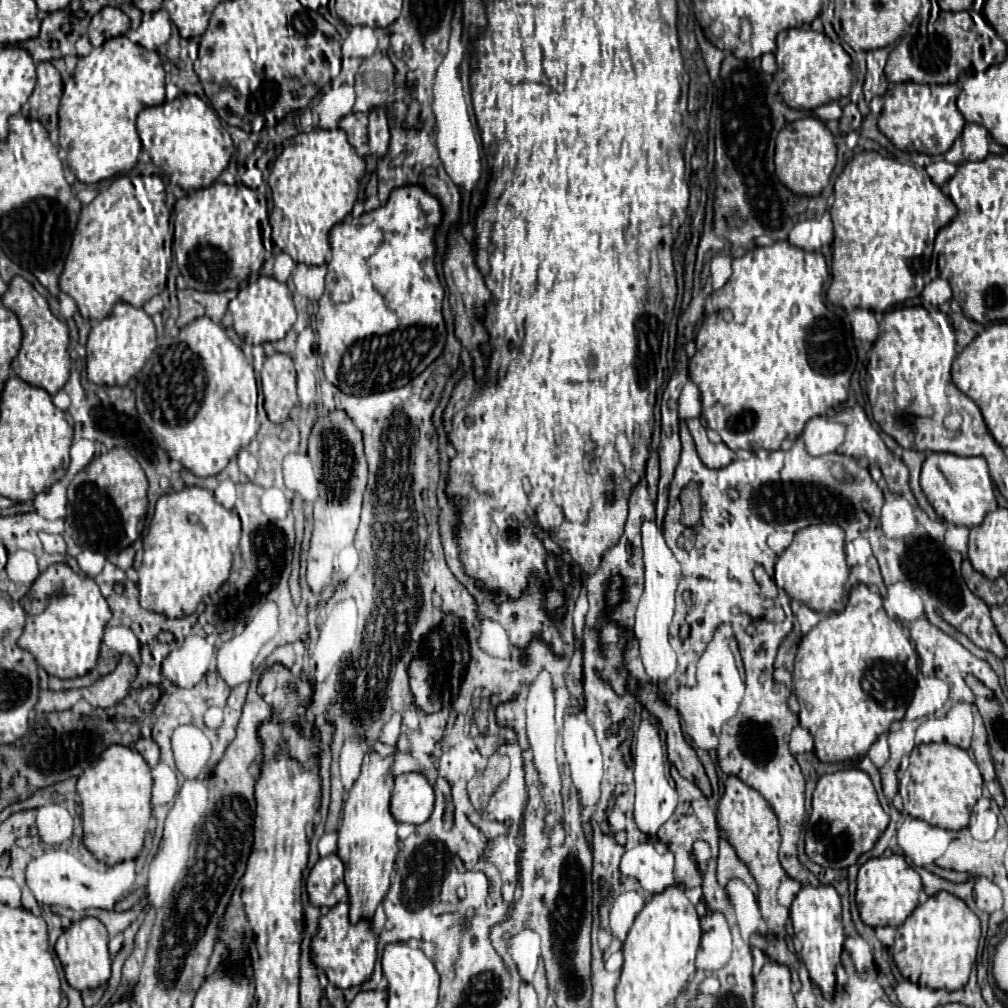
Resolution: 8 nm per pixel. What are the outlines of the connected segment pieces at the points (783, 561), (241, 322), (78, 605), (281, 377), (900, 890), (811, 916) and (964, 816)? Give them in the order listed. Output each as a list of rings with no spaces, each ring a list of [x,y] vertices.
[[[813,524],[791,534],[793,534],[791,546],[777,556],[775,584],[783,588],[793,600],[809,606],[815,612],[821,614],[841,612],[845,608],[843,594],[849,576],[849,566],[845,562],[843,530],[837,524]]]
[[[259,276],[257,282],[239,290],[237,298],[231,302],[233,314],[233,328],[247,344],[263,344],[263,342],[277,342],[281,340],[289,328],[295,324],[295,306],[289,294],[287,284],[277,282],[271,276]]]
[[[53,564],[33,582],[23,600],[23,608],[27,612],[27,624],[17,644],[29,650],[49,676],[75,678],[95,668],[111,610],[91,576],[77,574],[67,564]]]
[[[275,352],[265,358],[261,370],[261,386],[265,396],[265,412],[271,422],[285,422],[297,404],[295,366],[291,356]]]
[[[891,854],[891,856],[871,858],[859,868],[857,876],[857,908],[861,920],[873,928],[877,926],[897,928],[917,908],[921,890],[923,890],[921,876],[915,872],[913,866],[907,864],[905,856]]]
[[[803,886],[791,906],[791,920],[795,928],[795,940],[799,942],[799,960],[807,968],[811,982],[821,990],[823,998],[833,998],[837,984],[837,968],[841,966],[841,954],[845,944],[845,932],[841,922],[841,898],[833,886]]]
[[[947,742],[915,746],[911,756],[901,760],[898,779],[898,794],[903,799],[903,812],[949,830],[967,828],[971,810],[982,796],[984,786],[981,772],[967,750]]]

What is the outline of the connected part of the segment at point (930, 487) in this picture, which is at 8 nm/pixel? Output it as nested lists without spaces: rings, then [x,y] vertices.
[[[929,454],[921,470],[921,488],[935,508],[937,516],[945,522],[973,528],[981,524],[987,512],[997,508],[993,482],[989,476],[987,462],[981,456],[957,456],[957,454]]]

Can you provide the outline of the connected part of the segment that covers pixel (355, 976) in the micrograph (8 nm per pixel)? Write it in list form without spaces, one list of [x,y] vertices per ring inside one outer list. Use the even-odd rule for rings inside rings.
[[[339,902],[319,920],[319,932],[311,942],[313,962],[325,970],[331,984],[339,988],[351,988],[367,982],[373,974],[377,962],[377,932],[371,920],[359,920],[353,924],[349,920],[349,902]]]

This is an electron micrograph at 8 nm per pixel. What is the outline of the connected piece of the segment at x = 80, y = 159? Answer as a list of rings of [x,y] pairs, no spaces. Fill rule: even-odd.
[[[117,36],[113,40],[107,40],[103,46],[93,48],[89,56],[79,58],[71,79],[64,84],[59,106],[59,146],[67,152],[67,166],[77,176],[77,180],[95,184],[119,172],[131,170],[137,164],[141,152],[135,118],[143,108],[165,102],[165,70],[161,66],[159,54],[133,44],[127,36]]]

